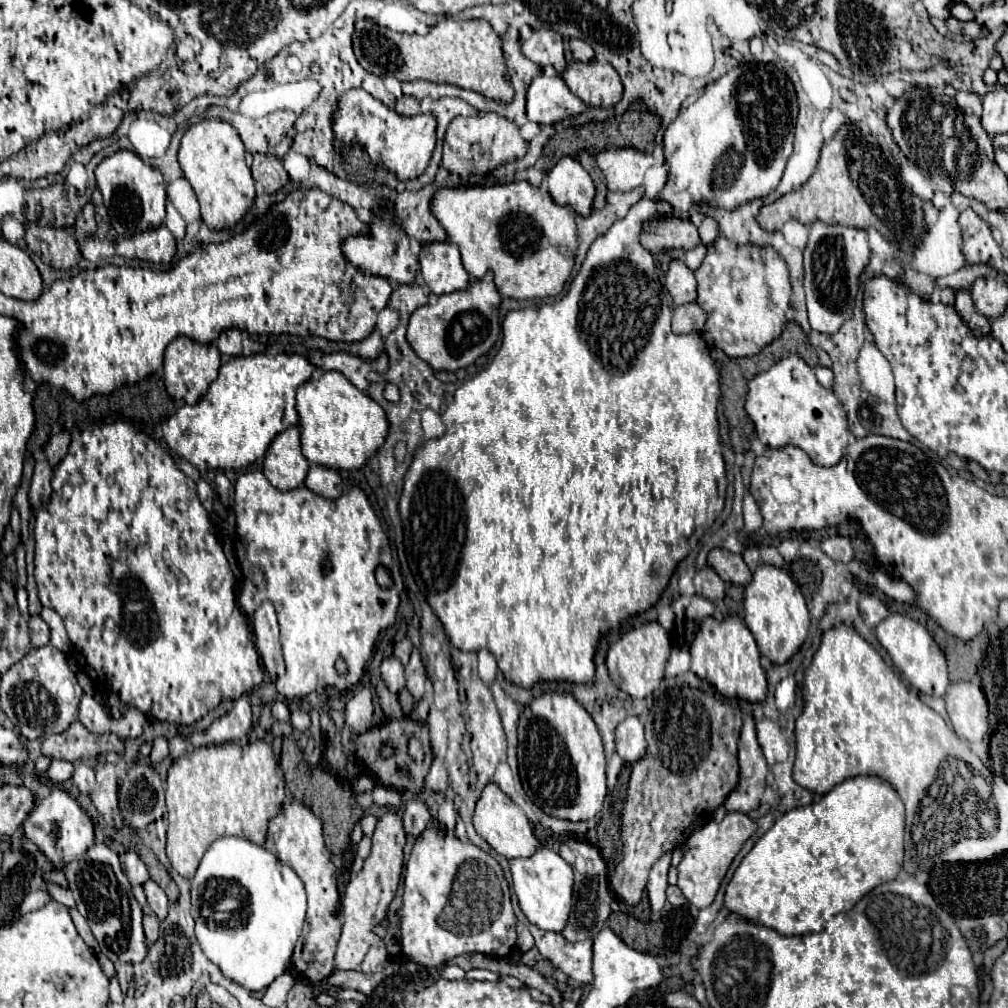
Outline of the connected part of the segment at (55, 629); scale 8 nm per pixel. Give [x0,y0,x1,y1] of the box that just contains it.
[40,609,70,653]

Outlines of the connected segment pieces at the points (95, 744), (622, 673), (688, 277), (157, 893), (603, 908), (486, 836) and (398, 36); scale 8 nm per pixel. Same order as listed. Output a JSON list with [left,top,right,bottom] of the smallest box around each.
[[42,725,122,759],[606,621,670,699],[666,259,696,305],[144,881,170,919],[556,839,614,941],[474,783,540,859],[352,19,514,101]]

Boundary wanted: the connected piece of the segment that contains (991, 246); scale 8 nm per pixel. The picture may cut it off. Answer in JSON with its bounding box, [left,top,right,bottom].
[960,209,1004,271]

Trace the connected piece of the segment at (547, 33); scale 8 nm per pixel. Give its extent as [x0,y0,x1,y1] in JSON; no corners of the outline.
[520,29,564,71]

